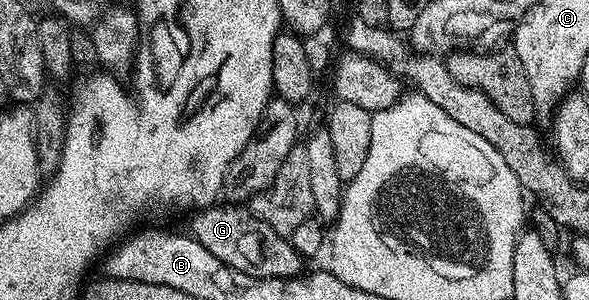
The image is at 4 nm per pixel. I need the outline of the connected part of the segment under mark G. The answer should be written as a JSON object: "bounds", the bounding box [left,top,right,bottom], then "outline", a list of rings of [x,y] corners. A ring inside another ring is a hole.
{"bounds":[191,204,301,278],"outline":[[[236,204],[220,205],[205,206],[191,215],[191,237],[196,238],[198,244],[206,248],[206,252],[218,256],[222,264],[230,264],[230,268],[238,268],[238,272],[246,272],[246,276],[255,278],[294,278],[301,273],[301,254],[285,235],[276,234],[274,228],[258,220],[251,209],[241,208]]]}

